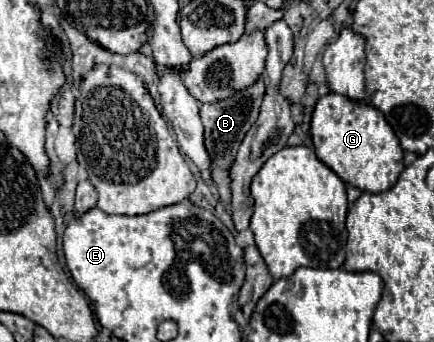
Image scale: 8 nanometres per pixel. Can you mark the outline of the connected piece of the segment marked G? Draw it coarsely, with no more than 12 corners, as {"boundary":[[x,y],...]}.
{"boundary":[[319,98],[311,136],[345,184],[387,192],[405,168],[367,102]]}

